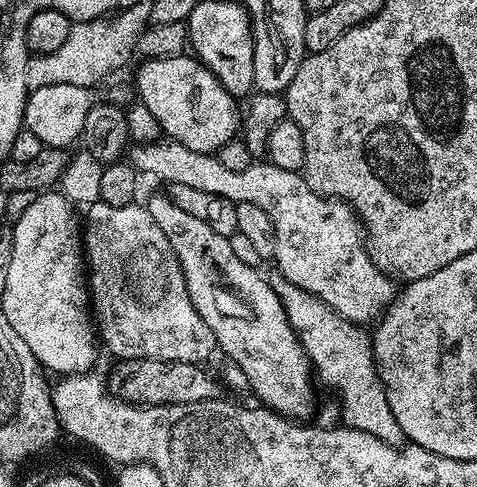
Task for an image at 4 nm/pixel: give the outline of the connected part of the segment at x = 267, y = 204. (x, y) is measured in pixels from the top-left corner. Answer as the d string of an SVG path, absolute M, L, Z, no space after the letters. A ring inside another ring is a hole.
M166 137L156 138L153 143L134 144L129 151L129 162L144 176L156 175L157 178L164 179L164 184L190 185L204 193L217 193L217 197L225 197L234 203L257 205L257 209L262 209L265 217L273 221L273 233L277 237L273 263L274 266L279 266L278 274L320 299L326 307L331 307L350 323L367 325L367 322L370 324L378 320L395 300L396 280L377 269L377 265L373 265L367 252L365 232L359 216L342 199L328 199L327 196L318 195L316 191L309 189L300 172L277 169L277 165L266 161L253 161L249 169L241 169L236 173L230 171L226 165L221 165L221 161L214 154L197 153L197 149L189 149L175 139Z

